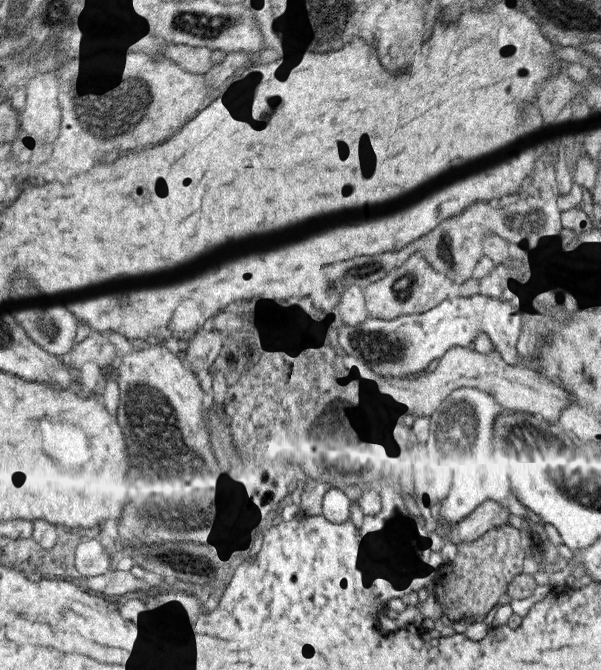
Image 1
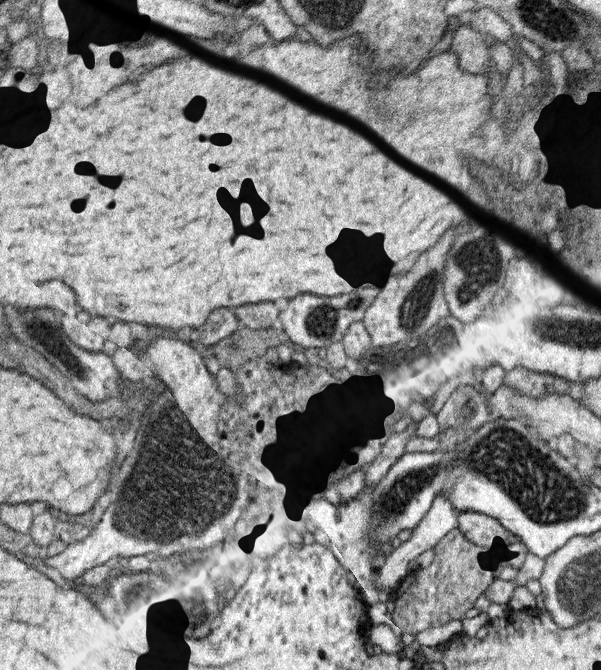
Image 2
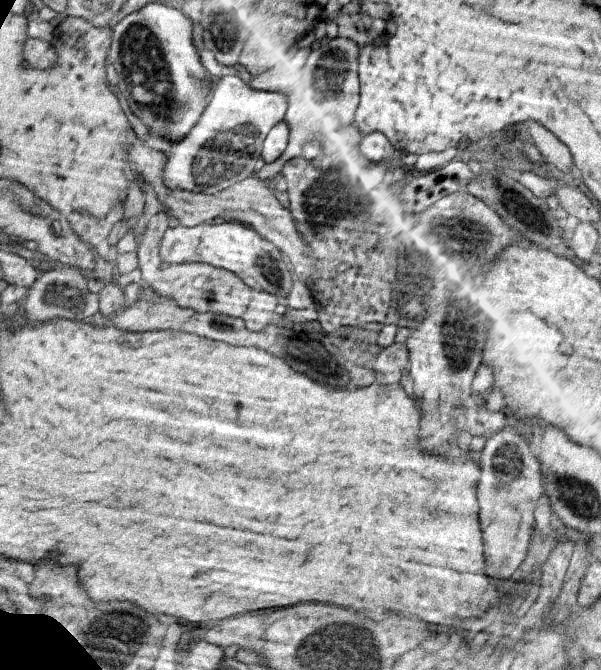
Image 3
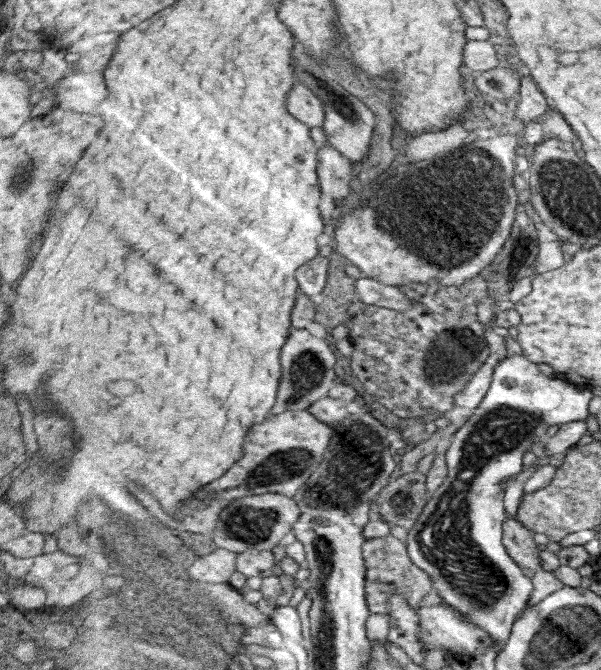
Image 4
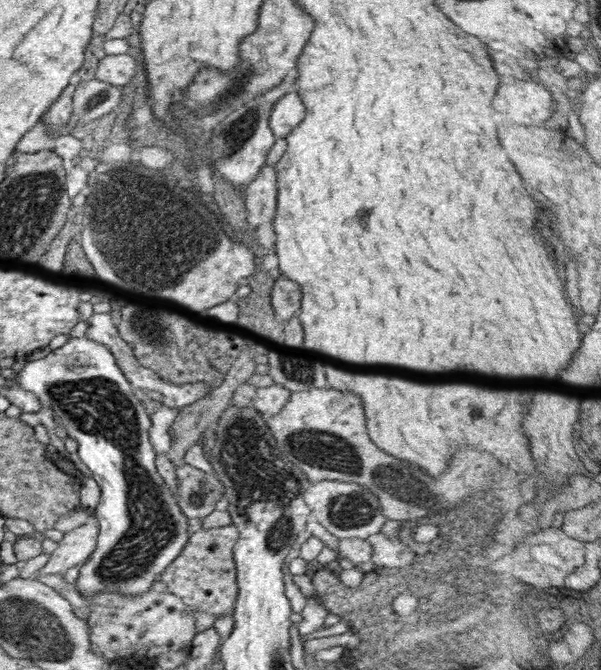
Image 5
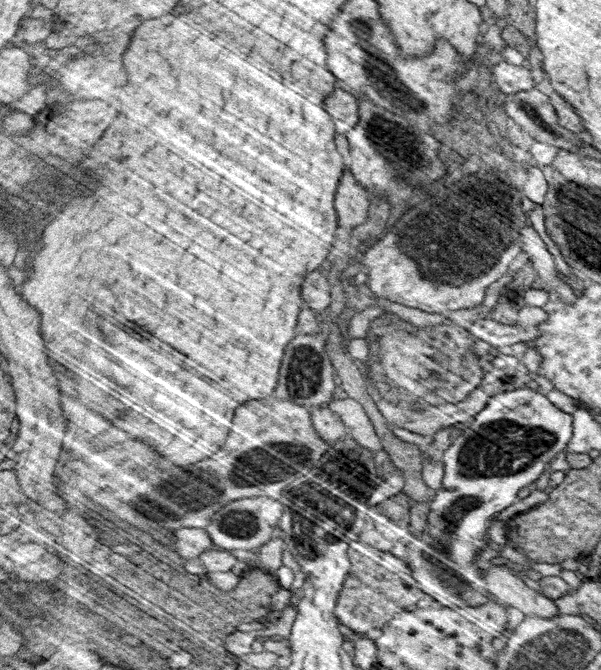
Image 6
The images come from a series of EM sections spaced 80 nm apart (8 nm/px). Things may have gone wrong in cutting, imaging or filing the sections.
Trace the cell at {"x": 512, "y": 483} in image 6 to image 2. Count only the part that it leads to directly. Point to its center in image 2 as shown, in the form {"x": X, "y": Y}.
{"x": 504, "y": 471}

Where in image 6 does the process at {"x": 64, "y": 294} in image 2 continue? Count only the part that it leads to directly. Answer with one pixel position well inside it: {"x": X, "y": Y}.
{"x": 343, "y": 108}

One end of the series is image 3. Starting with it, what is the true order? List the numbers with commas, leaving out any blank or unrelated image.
3, 1, 2, 4, 5, 6

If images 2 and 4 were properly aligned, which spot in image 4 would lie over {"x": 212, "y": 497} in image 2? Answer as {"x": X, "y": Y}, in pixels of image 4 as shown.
{"x": 454, "y": 245}

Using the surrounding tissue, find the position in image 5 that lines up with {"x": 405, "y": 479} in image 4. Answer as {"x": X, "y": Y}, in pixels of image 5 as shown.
{"x": 198, "y": 466}

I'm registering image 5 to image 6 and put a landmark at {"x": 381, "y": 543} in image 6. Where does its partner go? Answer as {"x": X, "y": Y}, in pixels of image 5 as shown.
{"x": 202, "y": 524}

